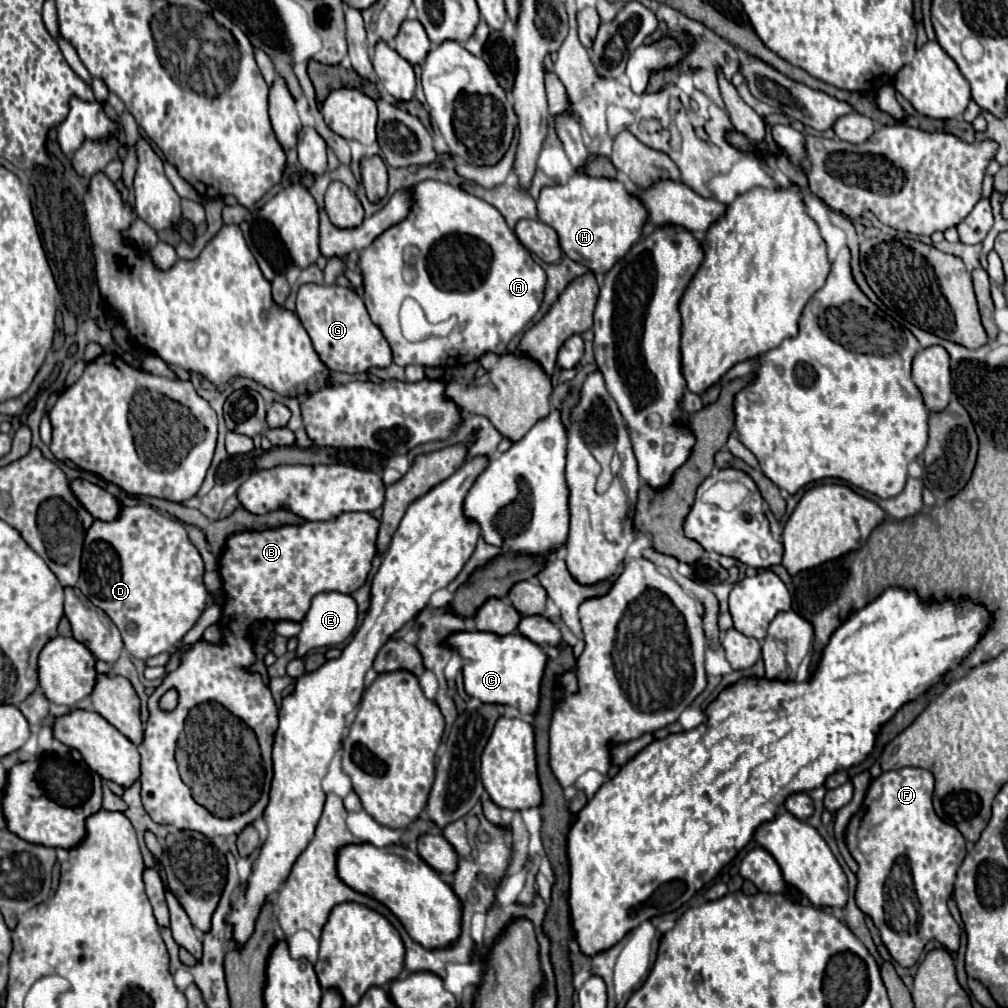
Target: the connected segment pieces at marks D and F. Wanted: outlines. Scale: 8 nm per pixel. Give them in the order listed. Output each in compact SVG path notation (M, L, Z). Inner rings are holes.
M137 504L133 508L125 506L121 516L113 522L93 522L85 536L77 588L91 600L91 604L101 608L113 620L123 636L127 652L141 660L171 650L199 620L209 596L203 584L201 554L187 538L185 526L177 518L163 516L147 504Z
M901 768L901 770L889 770L889 772L883 772L881 776L873 778L869 788L867 788L867 794L863 798L863 804L861 808L857 810L857 814L849 820L849 826L845 830L845 844L849 848L849 852L853 854L853 858L857 860L859 864L859 872L857 872L857 878L859 878L859 884L857 884L857 906L875 922L875 926L879 928L881 932L881 938L887 946L887 950L891 952L891 956L901 964L901 966L913 966L925 944L929 942L931 938L931 930L929 926L933 924L933 912L947 912L947 900L949 896L953 894L953 882L955 882L955 874L957 874L957 868L961 864L961 860L965 858L965 838L961 836L961 832L957 832L957 828L953 826L947 826L933 810L933 804L931 804L931 796L933 796L933 774L929 770L923 770L923 768ZM901 870L907 870L907 876L899 876Z

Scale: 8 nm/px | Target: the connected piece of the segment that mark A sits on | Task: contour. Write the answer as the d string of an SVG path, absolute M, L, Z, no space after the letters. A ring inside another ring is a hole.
M435 180L417 184L413 192L415 204L409 216L401 224L389 228L389 232L383 232L359 254L359 268L365 286L363 300L373 324L379 326L393 350L393 362L399 366L457 366L461 360L463 364L475 362L485 352L501 354L511 338L523 332L527 322L537 314L547 284L545 270L525 248L521 248L521 242L513 236L513 230L505 224L501 212L485 200ZM407 296L415 298L429 318L435 314L433 318L445 320L455 314L459 320L457 326L445 338L429 338L425 342L405 340L399 330L399 308Z

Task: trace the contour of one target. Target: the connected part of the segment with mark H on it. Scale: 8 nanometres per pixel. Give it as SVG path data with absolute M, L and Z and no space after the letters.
M575 174L563 186L543 188L537 198L537 214L541 222L557 232L559 246L567 258L585 264L601 276L641 238L647 220L645 206L631 196L619 180L593 178L587 174Z

